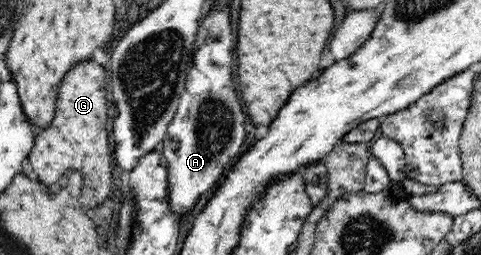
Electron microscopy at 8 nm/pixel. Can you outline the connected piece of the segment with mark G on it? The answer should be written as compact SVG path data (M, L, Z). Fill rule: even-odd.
M92 60L76 64L62 77L56 96L56 116L48 128L36 130L34 146L28 156L33 172L47 188L62 175L80 171L83 175L79 204L85 209L102 205L113 185L112 155L108 147L106 90L107 67Z

